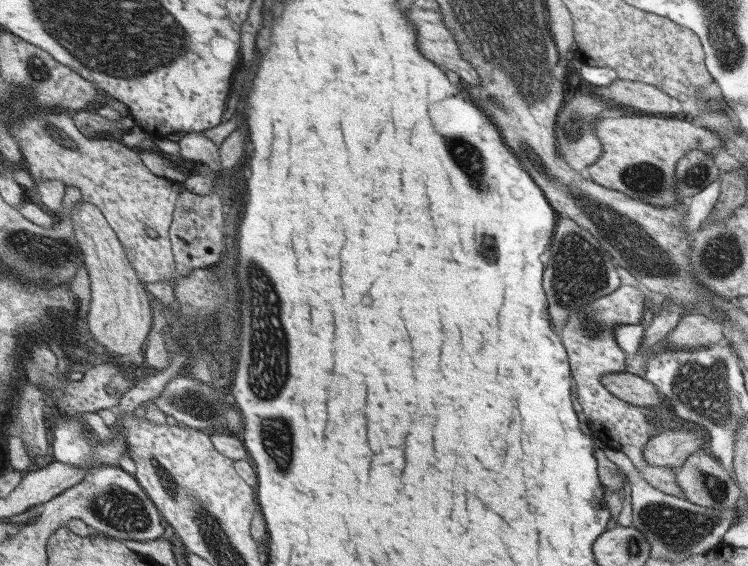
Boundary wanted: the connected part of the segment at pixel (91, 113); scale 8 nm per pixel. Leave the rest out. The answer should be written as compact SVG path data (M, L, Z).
M81 110L72 113L72 115L81 130L81 134L87 138L97 138L101 131L122 131L137 125L131 115L123 116L121 120L107 120L96 110Z

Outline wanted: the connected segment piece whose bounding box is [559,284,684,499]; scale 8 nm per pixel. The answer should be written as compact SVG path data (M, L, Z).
M621 285L612 293L592 300L587 308L572 314L561 330L561 340L565 340L565 348L569 348L569 364L573 364L573 384L577 404L581 408L583 418L587 420L593 436L599 438L607 448L619 450L629 458L636 472L648 481L659 492L671 494L684 499L679 485L676 483L675 469L661 465L649 464L643 455L644 444L651 438L649 432L657 430L649 416L641 414L643 407L629 406L627 401L612 396L603 386L603 377L613 373L626 373L625 352L616 343L615 328L617 324L637 324L641 322L646 292L637 286Z

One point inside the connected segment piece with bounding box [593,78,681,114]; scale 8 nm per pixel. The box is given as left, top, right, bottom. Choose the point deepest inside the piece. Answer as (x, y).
(638, 95)

